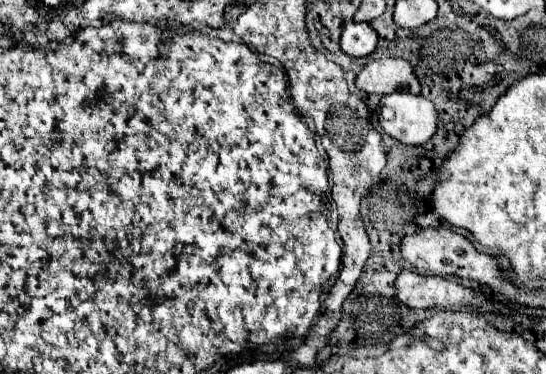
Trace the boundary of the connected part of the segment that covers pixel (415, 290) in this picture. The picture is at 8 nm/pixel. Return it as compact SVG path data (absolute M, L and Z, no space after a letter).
M403 270L397 276L395 292L397 298L409 308L449 308L473 304L483 298L457 282L449 282L439 276L419 276L411 270Z

